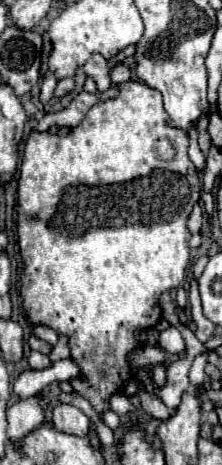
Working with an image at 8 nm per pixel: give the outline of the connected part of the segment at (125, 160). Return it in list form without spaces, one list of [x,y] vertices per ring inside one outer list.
[[[127,80],[125,84],[119,86],[119,96],[113,100],[101,100],[97,102],[85,116],[85,120],[73,128],[67,136],[57,136],[49,132],[37,132],[33,130],[23,146],[23,160],[19,168],[19,188],[17,188],[17,240],[23,256],[23,274],[21,274],[21,296],[23,304],[27,310],[27,316],[31,322],[47,324],[57,334],[69,336],[69,348],[71,348],[71,358],[75,364],[81,368],[81,378],[71,380],[73,390],[81,396],[85,396],[97,412],[109,410],[107,398],[121,392],[125,384],[131,380],[131,368],[127,364],[127,354],[141,346],[137,338],[133,336],[133,330],[143,330],[151,328],[161,320],[161,308],[159,308],[159,296],[165,290],[177,288],[183,278],[185,278],[185,268],[189,264],[189,238],[191,232],[187,228],[187,220],[191,214],[191,208],[201,196],[201,184],[199,184],[199,174],[195,164],[187,156],[187,146],[189,138],[181,128],[169,126],[169,114],[163,108],[163,96],[155,88],[149,88],[147,84],[139,80]]]

